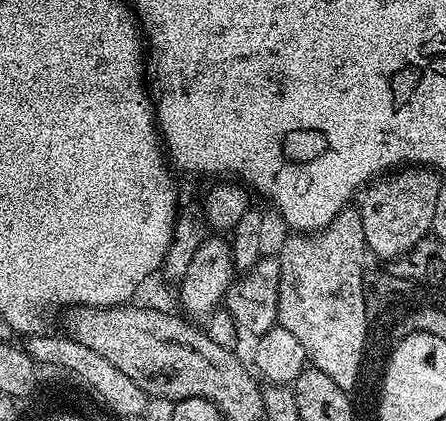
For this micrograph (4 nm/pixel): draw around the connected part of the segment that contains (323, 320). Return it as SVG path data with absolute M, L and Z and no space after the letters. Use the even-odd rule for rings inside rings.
M355 206L344 208L342 212L337 214L337 218L333 218L333 222L329 227L318 229L310 238L303 234L291 234L289 238L287 236L282 241L282 248L277 255L277 261L279 261L279 268L277 267L279 278L278 327L289 330L289 334L293 334L293 338L297 338L297 342L301 342L301 346L305 346L305 354L310 367L321 370L321 374L327 375L328 378L333 378L333 382L337 382L337 386L348 390L354 389L354 384L359 380L359 367L363 364L363 351L367 348L367 296L363 293L363 263L366 260L369 260L369 253L365 242L365 230L361 226L359 209Z

